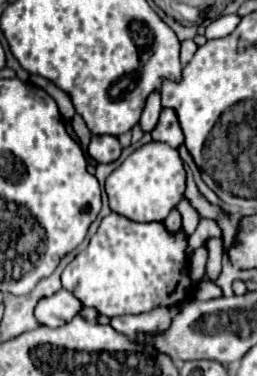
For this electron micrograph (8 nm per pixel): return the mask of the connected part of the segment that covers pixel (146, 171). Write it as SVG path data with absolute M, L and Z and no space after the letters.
M150 142L132 152L106 180L106 194L112 212L132 222L164 222L172 208L182 200L186 188L186 172L178 150L164 142Z

